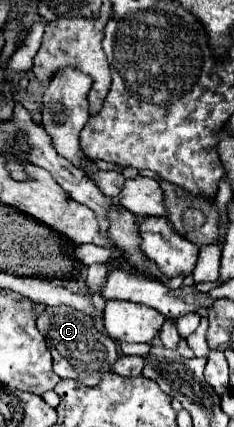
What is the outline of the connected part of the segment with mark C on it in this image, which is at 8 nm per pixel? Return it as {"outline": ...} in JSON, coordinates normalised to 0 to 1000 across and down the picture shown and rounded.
{"outline":[[[248,714],[248,719],[197,719],[162,742],[154,742],[162,775],[197,789],[205,817],[222,822],[222,859],[231,874],[265,888],[333,888],[359,902],[419,902],[427,897],[427,874],[462,869],[470,855],[504,841],[496,803],[470,789],[444,789],[410,766],[402,752],[368,738],[342,733],[291,714]]]}

